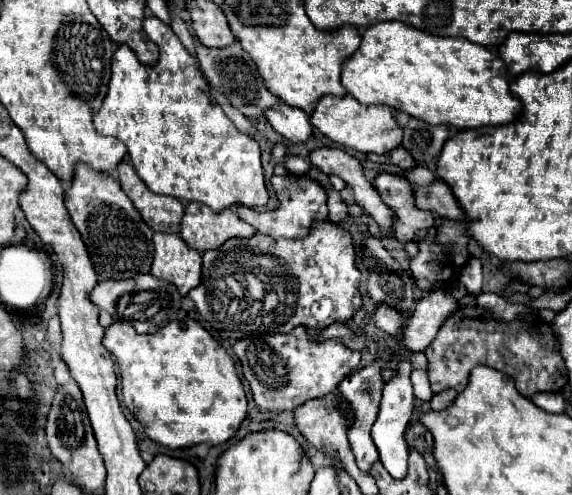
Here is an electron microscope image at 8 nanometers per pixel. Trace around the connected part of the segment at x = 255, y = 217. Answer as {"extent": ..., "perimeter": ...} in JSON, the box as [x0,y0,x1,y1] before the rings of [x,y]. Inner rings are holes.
{"extent":[232,174,328,238],"perimeter":[[[286,174],[286,176],[272,176],[272,188],[276,190],[276,196],[280,200],[278,210],[250,210],[246,206],[236,206],[232,212],[240,216],[244,222],[254,226],[260,234],[272,236],[272,238],[304,238],[308,236],[314,220],[328,220],[328,208],[326,208],[326,190],[316,182],[310,180],[306,174]]]}

